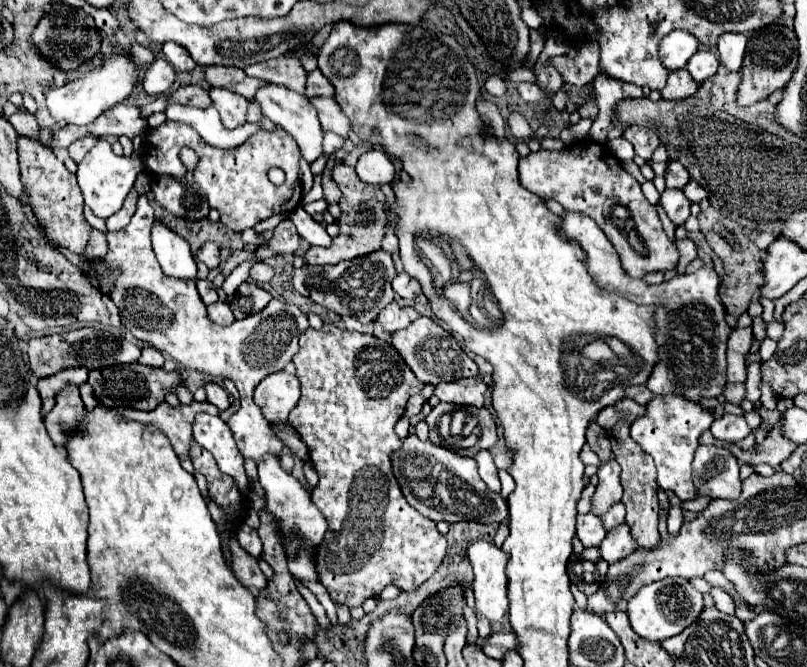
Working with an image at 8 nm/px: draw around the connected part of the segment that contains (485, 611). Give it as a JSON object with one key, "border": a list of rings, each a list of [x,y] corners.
{"border":[[[474,542],[468,548],[468,558],[474,566],[476,616],[500,622],[508,610],[506,564],[510,556],[494,542]]]}

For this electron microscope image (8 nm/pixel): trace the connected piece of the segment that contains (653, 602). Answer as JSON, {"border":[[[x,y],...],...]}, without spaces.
{"border":[[[664,578],[660,582],[642,586],[638,594],[628,602],[628,618],[632,630],[640,638],[652,642],[662,642],[666,638],[680,634],[684,628],[698,620],[702,610],[704,610],[702,594],[690,584],[690,580],[684,578]]]}

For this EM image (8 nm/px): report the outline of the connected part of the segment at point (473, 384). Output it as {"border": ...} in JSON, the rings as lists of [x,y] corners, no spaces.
{"border":[[[480,376],[476,378],[462,378],[454,382],[442,382],[434,388],[434,394],[440,398],[440,402],[452,402],[452,404],[472,404],[482,408],[484,406],[484,392],[486,384]]]}

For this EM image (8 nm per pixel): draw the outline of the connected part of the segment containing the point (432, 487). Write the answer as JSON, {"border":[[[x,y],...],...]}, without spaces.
{"border":[[[408,434],[402,440],[402,448],[392,456],[392,472],[400,484],[400,490],[410,506],[414,506],[422,516],[440,522],[462,522],[476,520],[482,524],[504,522],[508,510],[504,498],[480,480],[474,458],[464,458],[448,448],[436,446],[432,442],[422,442],[416,434]]]}

